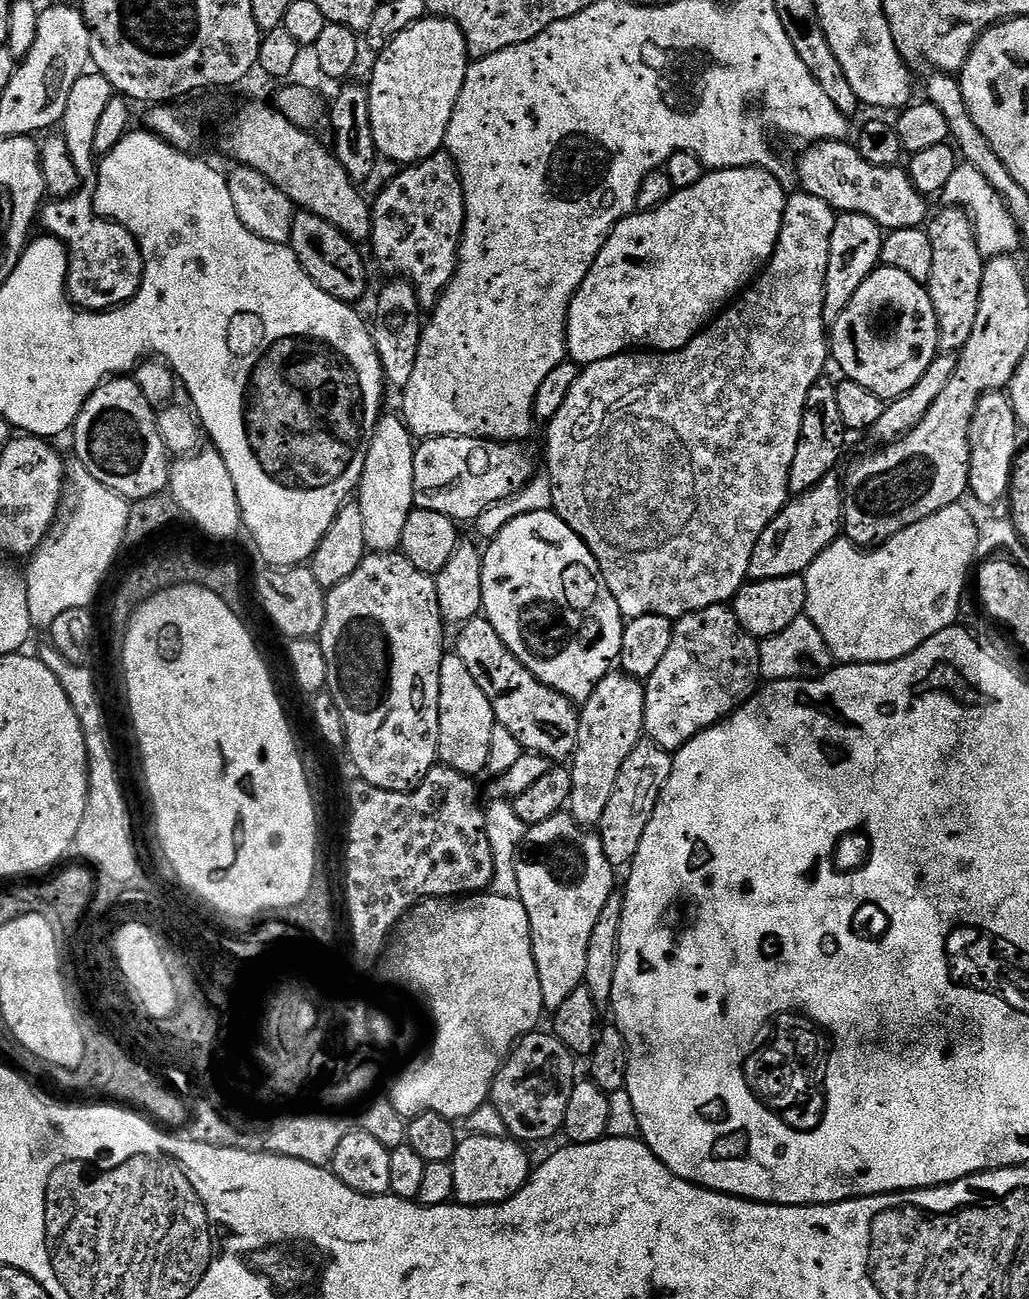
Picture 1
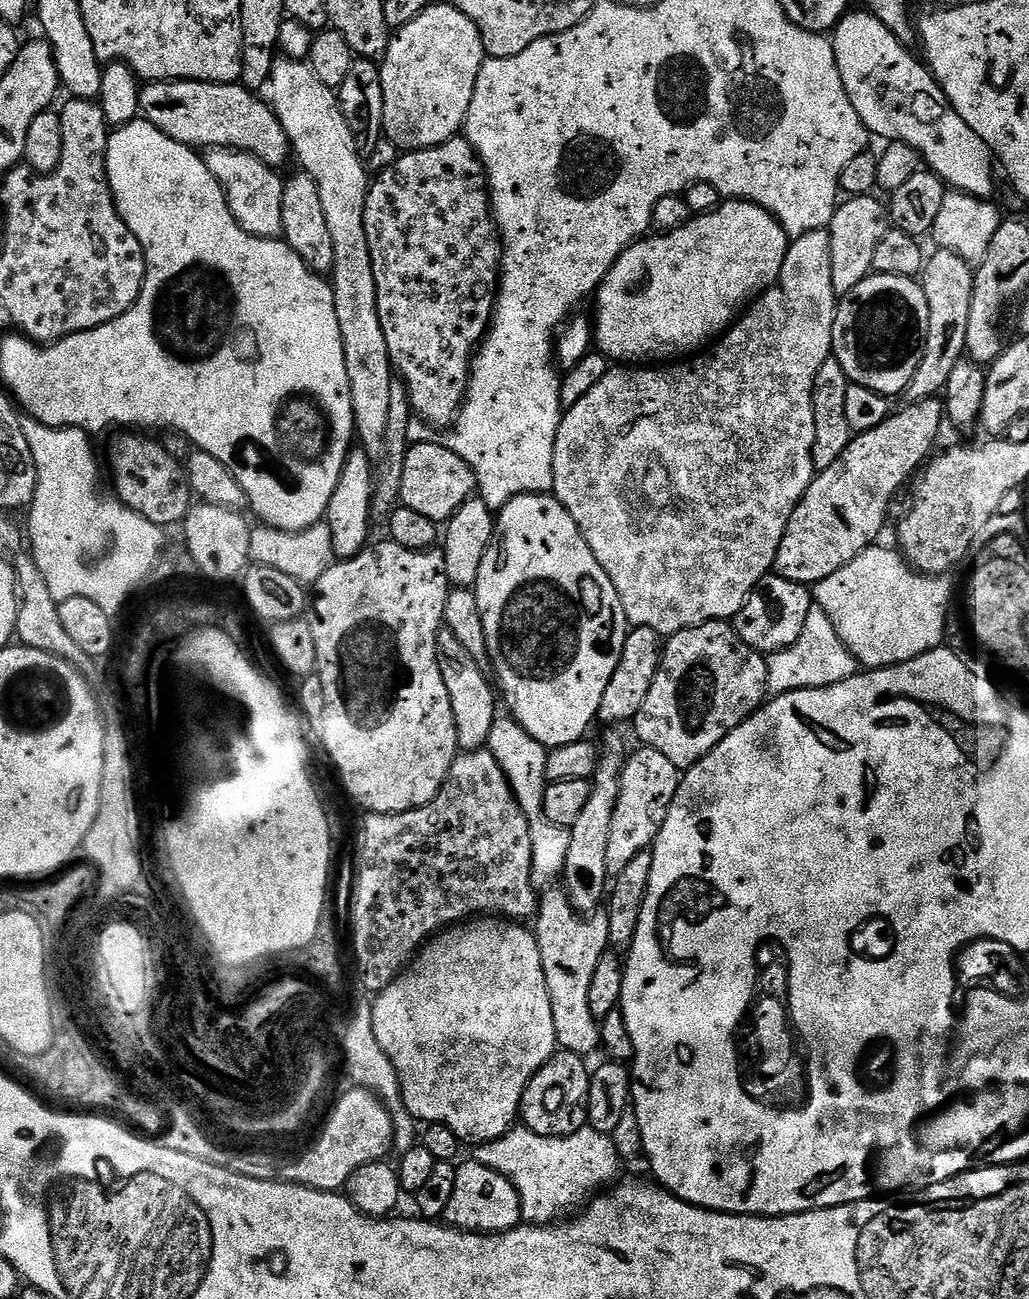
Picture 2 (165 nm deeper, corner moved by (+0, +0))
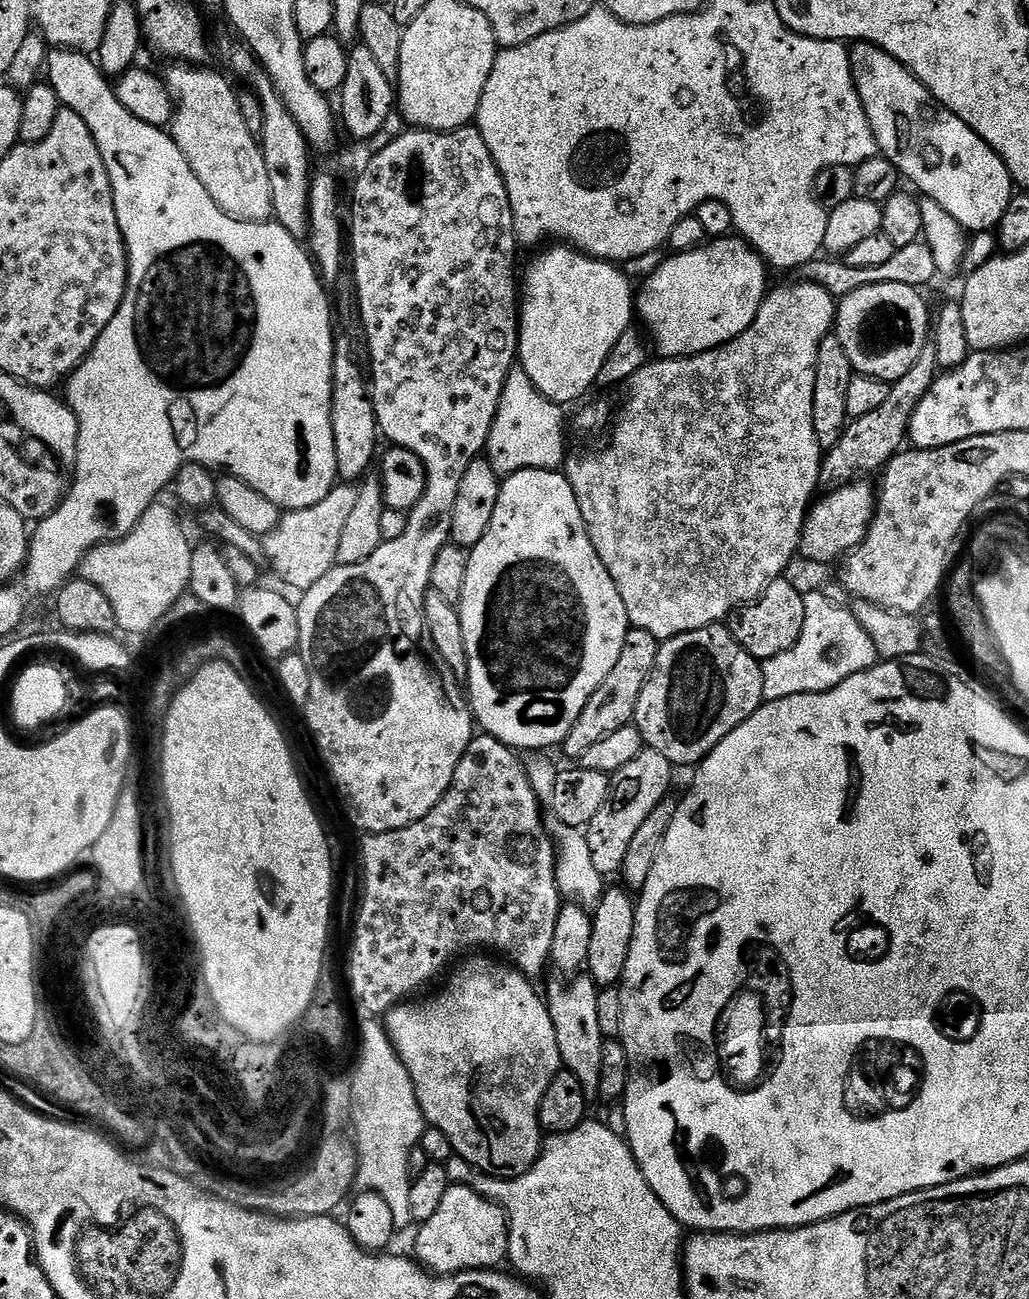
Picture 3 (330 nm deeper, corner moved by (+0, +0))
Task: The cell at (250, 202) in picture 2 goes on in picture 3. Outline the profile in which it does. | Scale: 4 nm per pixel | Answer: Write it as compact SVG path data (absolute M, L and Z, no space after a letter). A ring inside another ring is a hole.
M172 67L176 68L162 76L174 101L172 140L186 154L192 169L227 216L255 224L271 221L276 208L276 196L272 193L274 172L266 162L259 139L250 134L246 118L242 118L238 96L218 73L207 72L207 67Z

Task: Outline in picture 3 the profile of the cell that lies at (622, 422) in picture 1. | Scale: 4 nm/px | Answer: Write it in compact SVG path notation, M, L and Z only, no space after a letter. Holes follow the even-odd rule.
M799 283L789 288L780 288L777 292L769 291L754 322L730 343L706 350L697 356L680 356L676 360L656 358L644 364L642 370L638 370L638 374L634 374L627 382L628 397L624 400L620 417L617 420L615 417L608 445L601 452L588 452L577 460L567 461L566 475L578 498L590 542L594 542L594 550L598 550L602 566L610 570L610 578L614 578L614 586L618 586L622 602L626 602L629 625L650 630L650 634L654 634L661 642L723 621L737 608L758 599L770 582L781 579L787 573L784 571L788 563L797 559L804 520L817 495L816 488L821 487L822 449L814 434L814 378L818 346L833 331L838 307L833 295L822 285Z

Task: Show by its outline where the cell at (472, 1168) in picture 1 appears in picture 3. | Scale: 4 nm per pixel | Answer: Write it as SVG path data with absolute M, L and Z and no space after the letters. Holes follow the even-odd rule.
M449 1183L438 1211L419 1225L418 1231L415 1259L437 1276L483 1268L499 1269L508 1258L508 1216L499 1204L465 1184Z

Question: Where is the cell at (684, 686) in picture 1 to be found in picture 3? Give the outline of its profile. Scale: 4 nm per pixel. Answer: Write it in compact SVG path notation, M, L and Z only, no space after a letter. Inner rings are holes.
M723 623L702 626L686 634L663 641L654 670L638 698L634 726L642 734L645 745L651 751L662 754L674 766L680 764L699 765L730 730L734 730L750 714L754 714L765 703L762 694L762 664L755 660L734 638L734 634Z

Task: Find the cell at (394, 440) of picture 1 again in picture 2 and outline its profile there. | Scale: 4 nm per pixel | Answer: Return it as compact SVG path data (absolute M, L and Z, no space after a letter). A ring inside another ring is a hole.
M280 58L273 63L272 78L270 81L270 89L272 88L272 96L270 95L270 103L276 112L278 122L282 126L282 130L288 135L288 143L292 145L294 160L297 160L299 167L303 171L310 174L310 178L314 178L314 186L318 186L318 198L322 198L322 214L326 217L326 227L330 230L330 238L334 238L334 266L330 273L330 283L332 293L334 294L334 310L338 314L338 326L342 330L342 346L346 354L346 374L350 378L350 394L352 395L352 405L354 406L354 422L356 423L355 439L359 441L363 447L368 449L369 456L376 458L380 454L380 446L386 438L386 421L390 411L390 382L394 378L394 369L392 359L390 358L390 350L386 346L386 334L382 334L382 322L378 322L378 298L376 297L376 287L374 286L374 270L370 262L370 242L366 242L366 198L368 197L368 185L370 183L370 172L366 167L365 157L361 156L360 151L356 148L356 139L350 130L350 126L346 122L346 118L340 109L340 101L337 93L333 89L327 88L322 82L318 82L318 78L314 74L314 70L303 60L290 60Z

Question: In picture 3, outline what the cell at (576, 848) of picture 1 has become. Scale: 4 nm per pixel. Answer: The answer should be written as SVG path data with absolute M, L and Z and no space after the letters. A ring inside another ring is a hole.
M580 974L571 981L569 988L552 984L546 991L546 1003L554 1022L554 1034L558 1038L560 1063L578 1082L589 1098L600 1095L602 1078L602 1050L606 1037L598 1027L598 985L587 974Z

